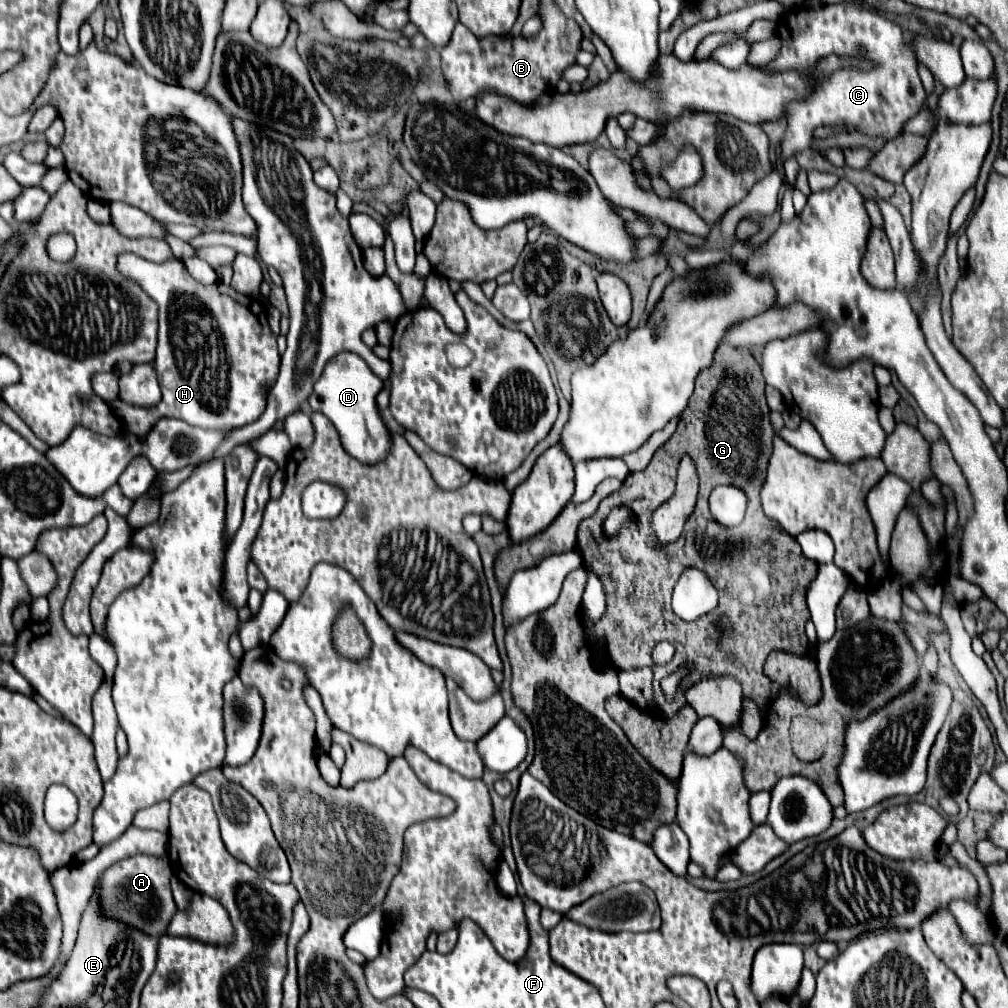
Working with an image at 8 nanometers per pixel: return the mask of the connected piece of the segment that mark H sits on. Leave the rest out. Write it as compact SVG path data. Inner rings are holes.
M126 254L128 258L118 258L118 270L128 276L128 278L134 278L148 294L152 300L156 300L156 304L160 306L160 330L158 330L158 348L156 348L156 354L154 359L154 368L156 368L156 374L158 374L158 380L160 380L160 388L162 388L162 404L158 402L156 404L156 410L160 412L160 416L166 416L166 418L180 418L184 422L188 422L190 426L196 426L196 428L204 428L204 430L222 430L222 432L230 432L230 430L236 430L236 428L242 428L244 424L250 424L254 422L262 412L264 412L264 406L266 406L266 388L270 388L276 378L278 378L278 368L280 368L280 354L278 354L278 348L276 348L276 336L272 334L266 318L262 316L262 322L260 318L244 304L238 302L236 298L236 292L230 288L230 286L224 286L222 282L214 284L214 286L202 286L200 282L196 282L188 272L186 272L186 266L180 262L180 260L170 260L170 262L160 262L160 264L154 264L154 262L148 262L148 260L142 260L142 258L134 258L130 254Z

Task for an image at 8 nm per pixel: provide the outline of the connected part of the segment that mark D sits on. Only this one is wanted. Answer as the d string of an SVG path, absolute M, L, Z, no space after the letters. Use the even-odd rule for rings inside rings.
M340 352L328 362L324 374L314 386L312 398L308 398L310 408L322 412L334 424L346 452L368 466L382 462L382 458L388 456L392 444L392 434L386 428L382 414L376 406L376 396L382 388L384 382L368 368L368 364L360 356L352 352Z

